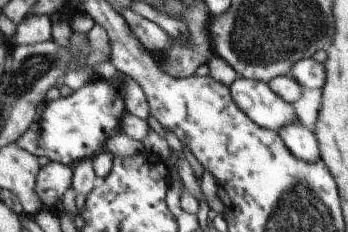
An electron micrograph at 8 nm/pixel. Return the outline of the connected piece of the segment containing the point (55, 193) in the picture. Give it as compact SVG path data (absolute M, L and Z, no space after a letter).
M59 161L42 166L38 174L37 194L41 202L50 210L58 210L63 196L72 188L74 167Z

